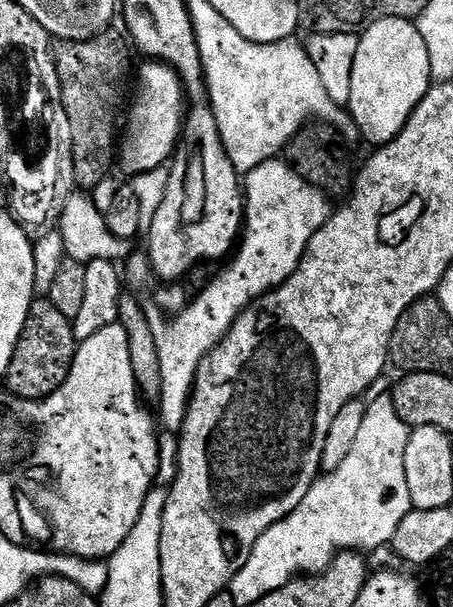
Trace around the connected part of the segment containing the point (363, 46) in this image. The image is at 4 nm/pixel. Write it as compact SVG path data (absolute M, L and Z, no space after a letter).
M389 17L367 25L361 30L356 63L352 63L352 95L348 106L361 140L381 147L396 139L431 84L428 47L413 20Z

